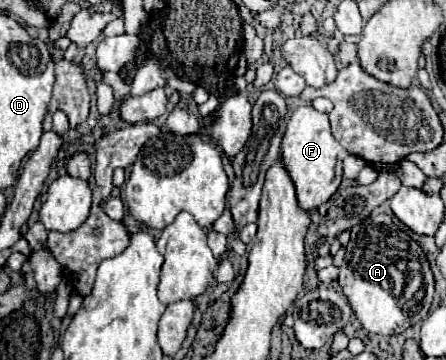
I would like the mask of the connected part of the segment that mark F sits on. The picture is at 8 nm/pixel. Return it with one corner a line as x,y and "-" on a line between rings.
302,105
292,113
288,129
282,139
280,157
284,169
288,171
294,183
298,205
304,211
320,207
334,195
334,191
342,181
342,161
346,155
348,151
330,133
330,123
326,113
316,111
312,105

